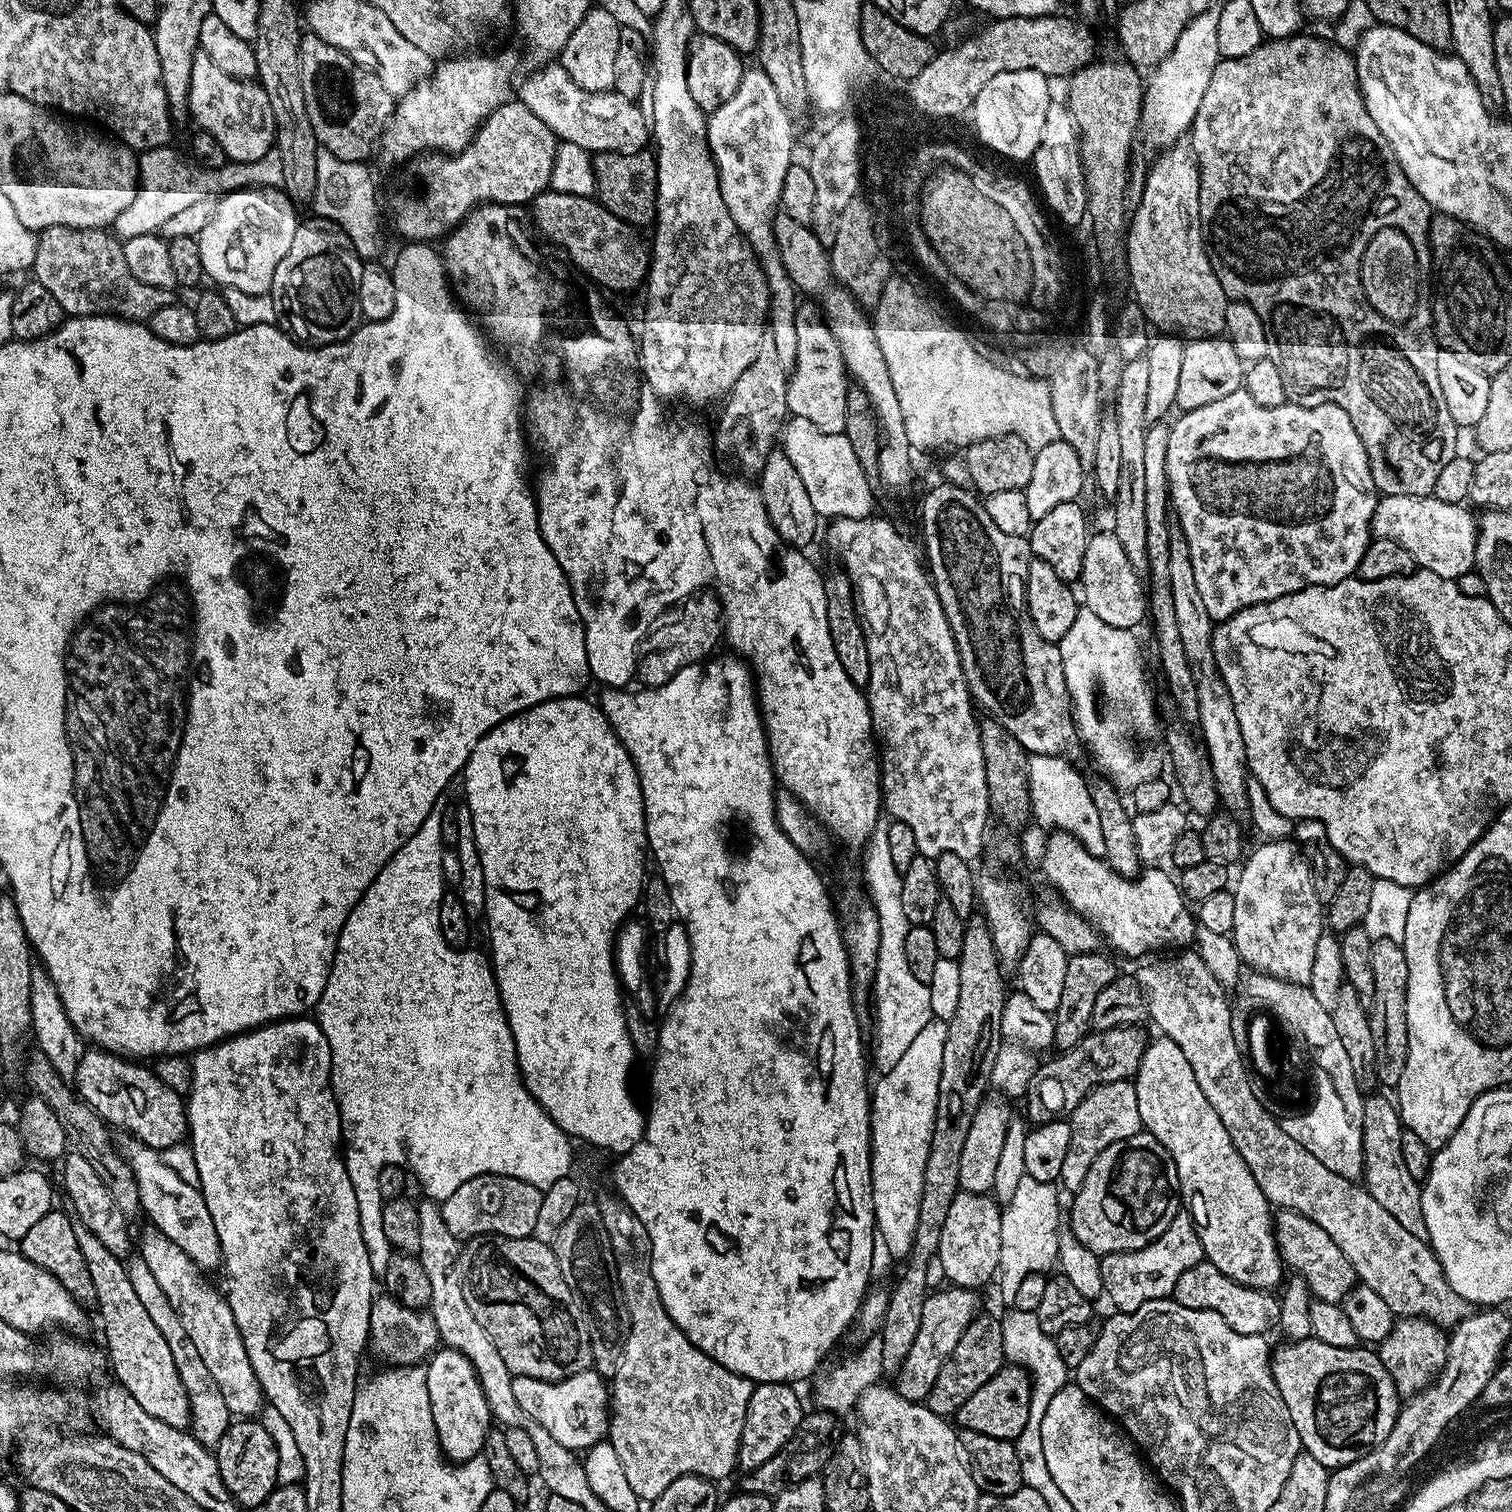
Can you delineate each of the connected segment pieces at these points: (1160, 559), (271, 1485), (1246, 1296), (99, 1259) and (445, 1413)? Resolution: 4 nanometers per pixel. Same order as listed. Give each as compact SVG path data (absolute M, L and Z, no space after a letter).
M1161 422L1150 424L1146 434L1146 451L1144 463L1146 473L1146 538L1148 539L1148 571L1146 573L1146 608L1150 613L1150 624L1156 634L1156 650L1160 654L1160 664L1164 667L1164 680L1168 683L1168 692L1180 711L1185 725L1199 725L1198 692L1196 675L1186 658L1182 646L1182 634L1178 630L1178 618L1174 615L1174 594L1170 594L1170 538L1168 528L1170 520L1170 493L1168 490L1168 471L1166 470L1166 450L1170 442L1169 425Z
M236 1418L229 1423L226 1434L216 1443L214 1455L218 1462L218 1474L226 1482L226 1490L240 1503L241 1509L250 1510L262 1506L266 1498L280 1484L278 1478L278 1450L274 1438L266 1434L266 1426L256 1418Z
M1201 1262L1198 1266L1190 1266L1182 1278L1174 1286L1171 1299L1178 1301L1190 1310L1210 1310L1214 1314L1222 1314L1227 1324L1238 1334L1254 1334L1264 1336L1271 1328L1275 1329L1280 1322L1280 1301L1271 1291L1262 1288L1251 1288L1234 1282L1218 1266Z
M74 1223L74 1238L78 1238L78 1250L82 1250L82 1258L94 1282L94 1312L100 1315L100 1324L104 1327L104 1344L108 1347L106 1360L112 1363L115 1383L122 1385L134 1402L146 1410L146 1414L154 1414L158 1422L187 1429L190 1421L186 1386L182 1386L178 1378L178 1369L174 1367L174 1358L170 1355L166 1338L162 1338L158 1326L154 1326L150 1313L143 1308L134 1285L130 1283L125 1261L110 1254L110 1250L102 1246L102 1241L92 1231L86 1230L82 1223Z
M441 1347L432 1353L424 1373L426 1390L430 1394L430 1414L434 1414L438 1442L445 1457L452 1462L463 1462L481 1455L488 1433L493 1431L494 1421L470 1358L453 1348Z

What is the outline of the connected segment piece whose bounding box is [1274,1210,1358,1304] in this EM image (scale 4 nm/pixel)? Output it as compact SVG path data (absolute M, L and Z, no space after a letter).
M1280 1210L1275 1213L1276 1247L1280 1249L1280 1259L1295 1275L1308 1284L1309 1291L1315 1299L1331 1304L1340 1304L1352 1288L1357 1286L1356 1271L1350 1266L1350 1258L1338 1250L1334 1238L1318 1226L1309 1216L1300 1212Z

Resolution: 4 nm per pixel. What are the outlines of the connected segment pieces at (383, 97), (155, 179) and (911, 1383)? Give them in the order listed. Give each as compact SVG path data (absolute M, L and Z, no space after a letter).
M313 34L300 37L300 61L302 62L302 94L306 98L306 114L310 114L310 126L314 126L316 141L321 149L346 162L364 162L368 155L375 153L378 141L388 127L394 111L394 97L378 82L372 72L367 72L363 66L356 64L342 50Z
M172 146L149 148L139 157L136 197L130 206L126 206L126 210L122 210L122 214L118 214L114 225L115 235L121 241L138 238L138 234L159 233L162 222L174 218L174 214L189 208L194 202L208 198L210 194L238 192L242 188L280 190L284 186L282 158L274 150L267 152L258 162L230 162L217 172L206 172L185 160L176 157Z
M944 1286L927 1293L918 1334L914 1337L914 1344L906 1354L900 1371L894 1376L895 1390L902 1398L917 1402L927 1401L930 1386L934 1386L938 1378L938 1370L942 1370L942 1366L954 1354L954 1346L958 1346L966 1326L970 1326L972 1319L978 1315L976 1296L977 1293L971 1288L955 1286Z

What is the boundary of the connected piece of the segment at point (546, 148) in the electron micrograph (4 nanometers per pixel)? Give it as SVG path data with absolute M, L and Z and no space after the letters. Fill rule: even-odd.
M519 98L509 99L507 104L498 106L498 110L494 110L484 119L480 129L474 134L474 138L466 145L461 152L455 154L441 155L439 152L429 152L427 154L417 154L407 161L399 169L400 177L396 180L396 193L388 200L388 208L386 204L386 216L392 219L392 224L405 237L408 242L440 242L452 235L452 232L458 225L463 224L469 214L476 211L477 208L486 204L511 204L513 206L528 206L532 201L545 191L551 185L552 171L554 170L554 158L556 157L556 149L558 141L554 133L550 130L550 126L546 126L546 122L542 122L542 118L538 118L538 114L530 111L524 101Z

